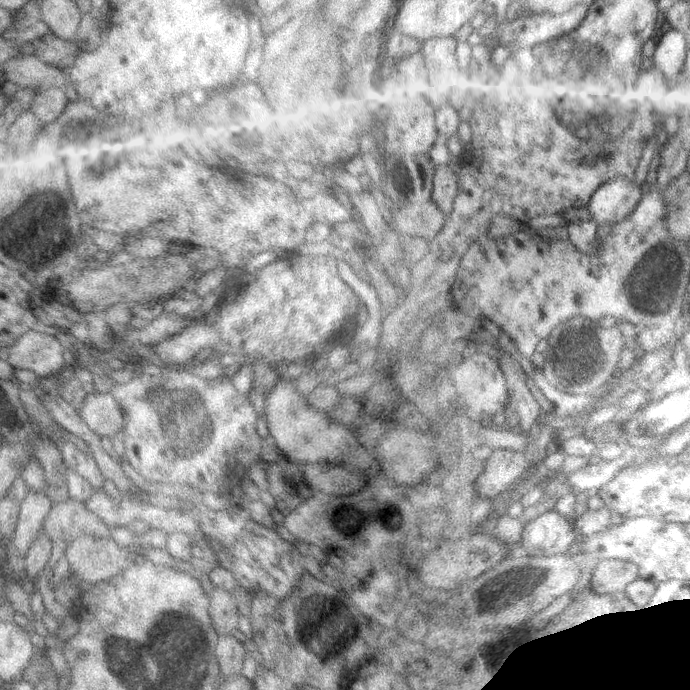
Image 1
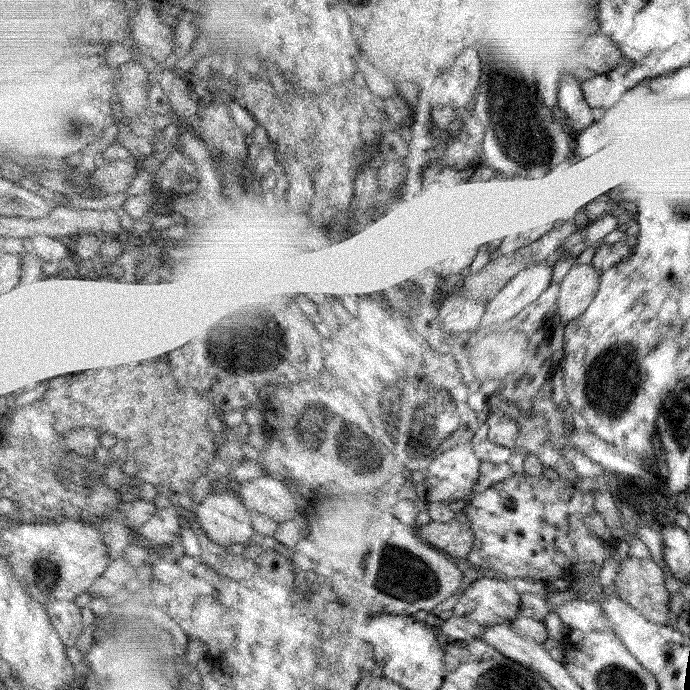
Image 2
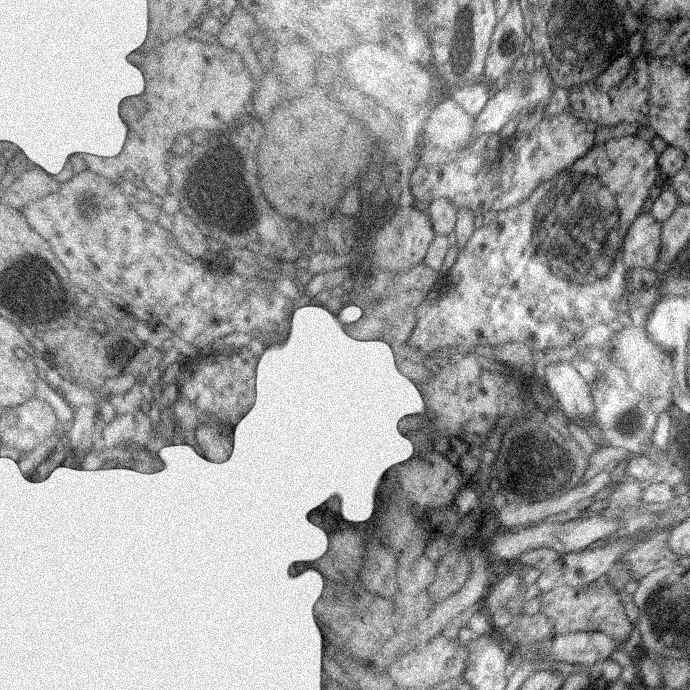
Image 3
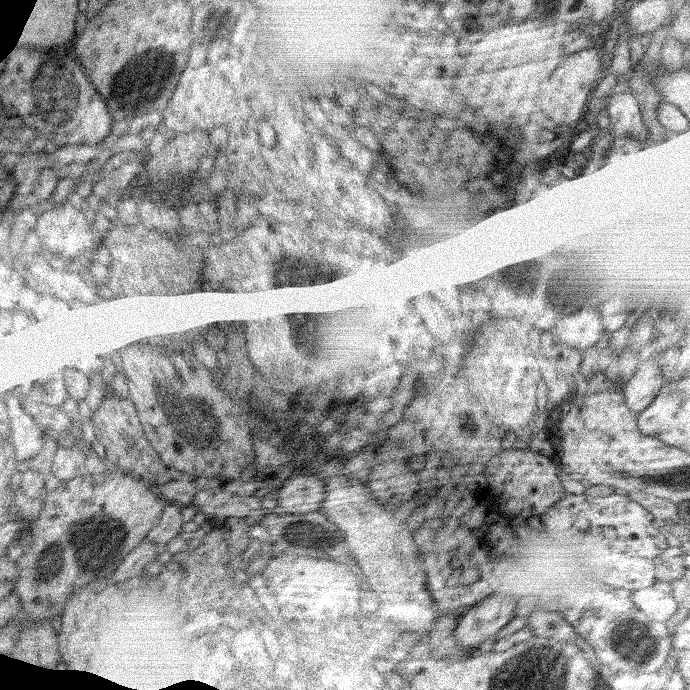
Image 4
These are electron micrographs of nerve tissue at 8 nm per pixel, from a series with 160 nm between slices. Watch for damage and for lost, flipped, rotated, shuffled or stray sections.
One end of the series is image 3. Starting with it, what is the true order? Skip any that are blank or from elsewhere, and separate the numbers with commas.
3, 1, 4, 2

